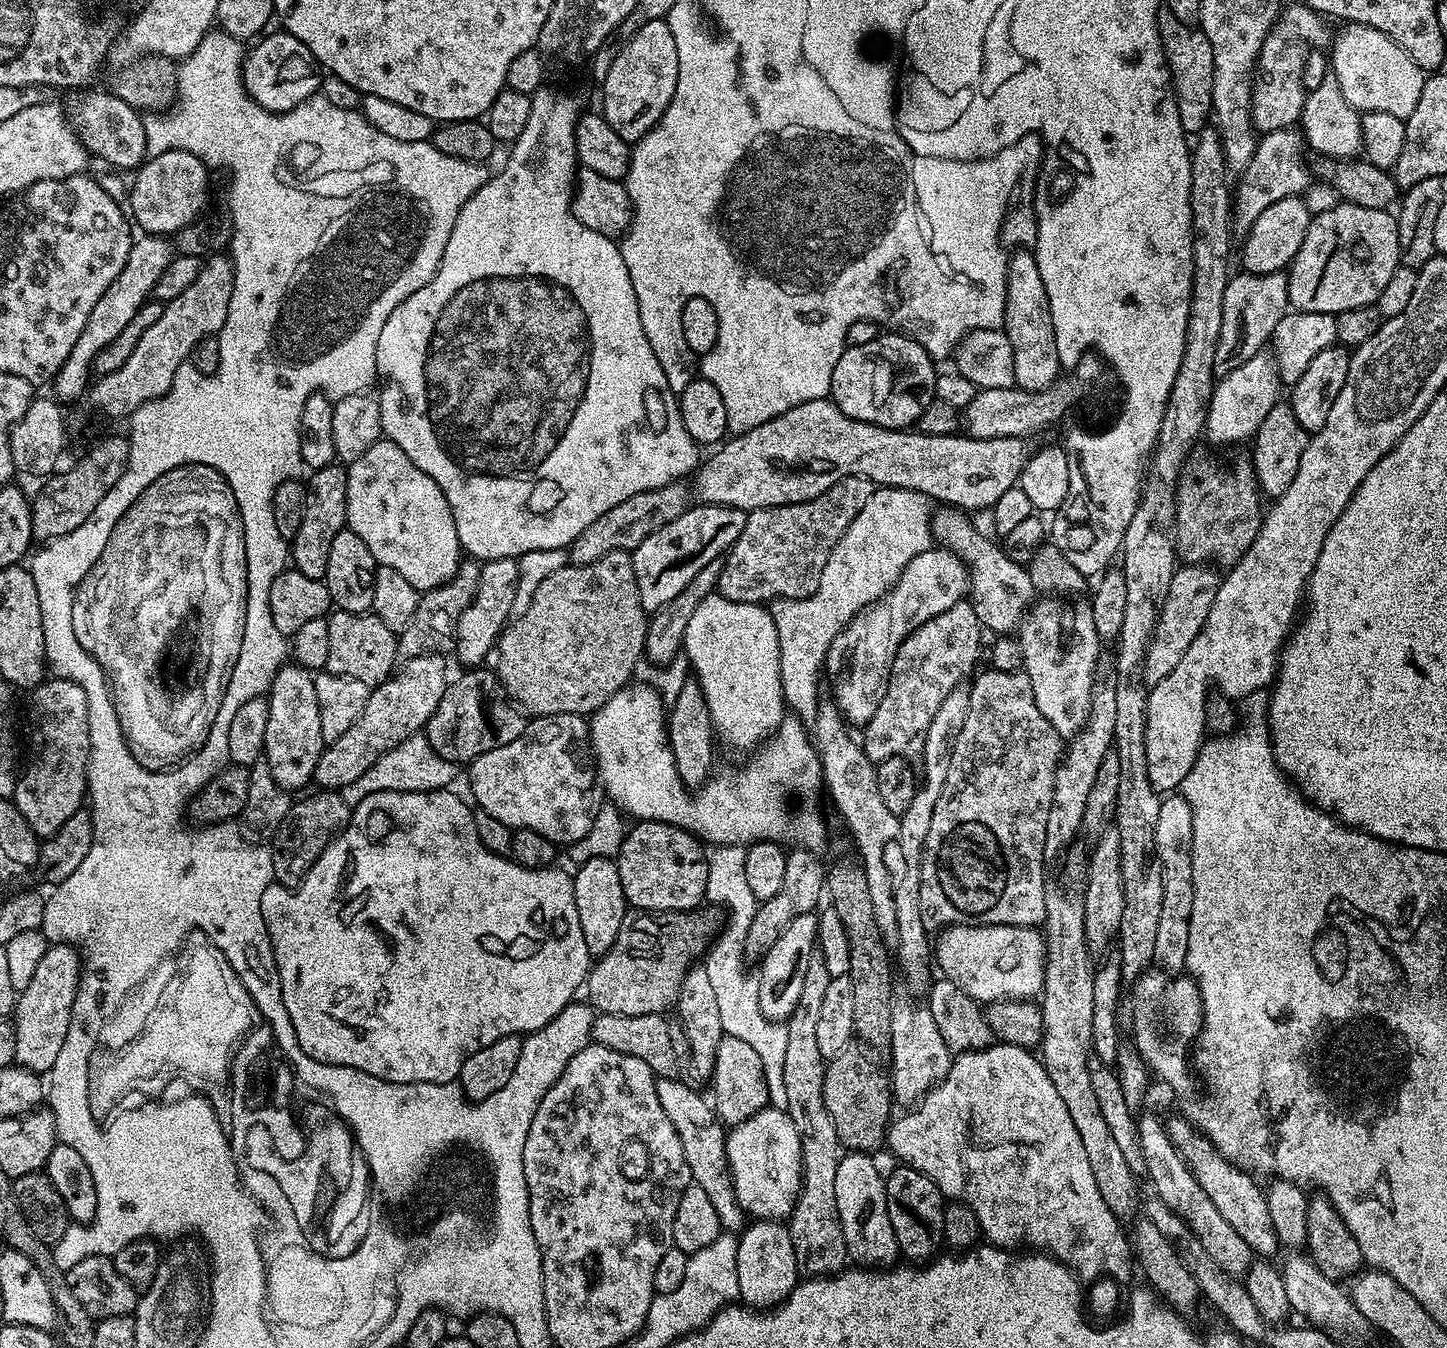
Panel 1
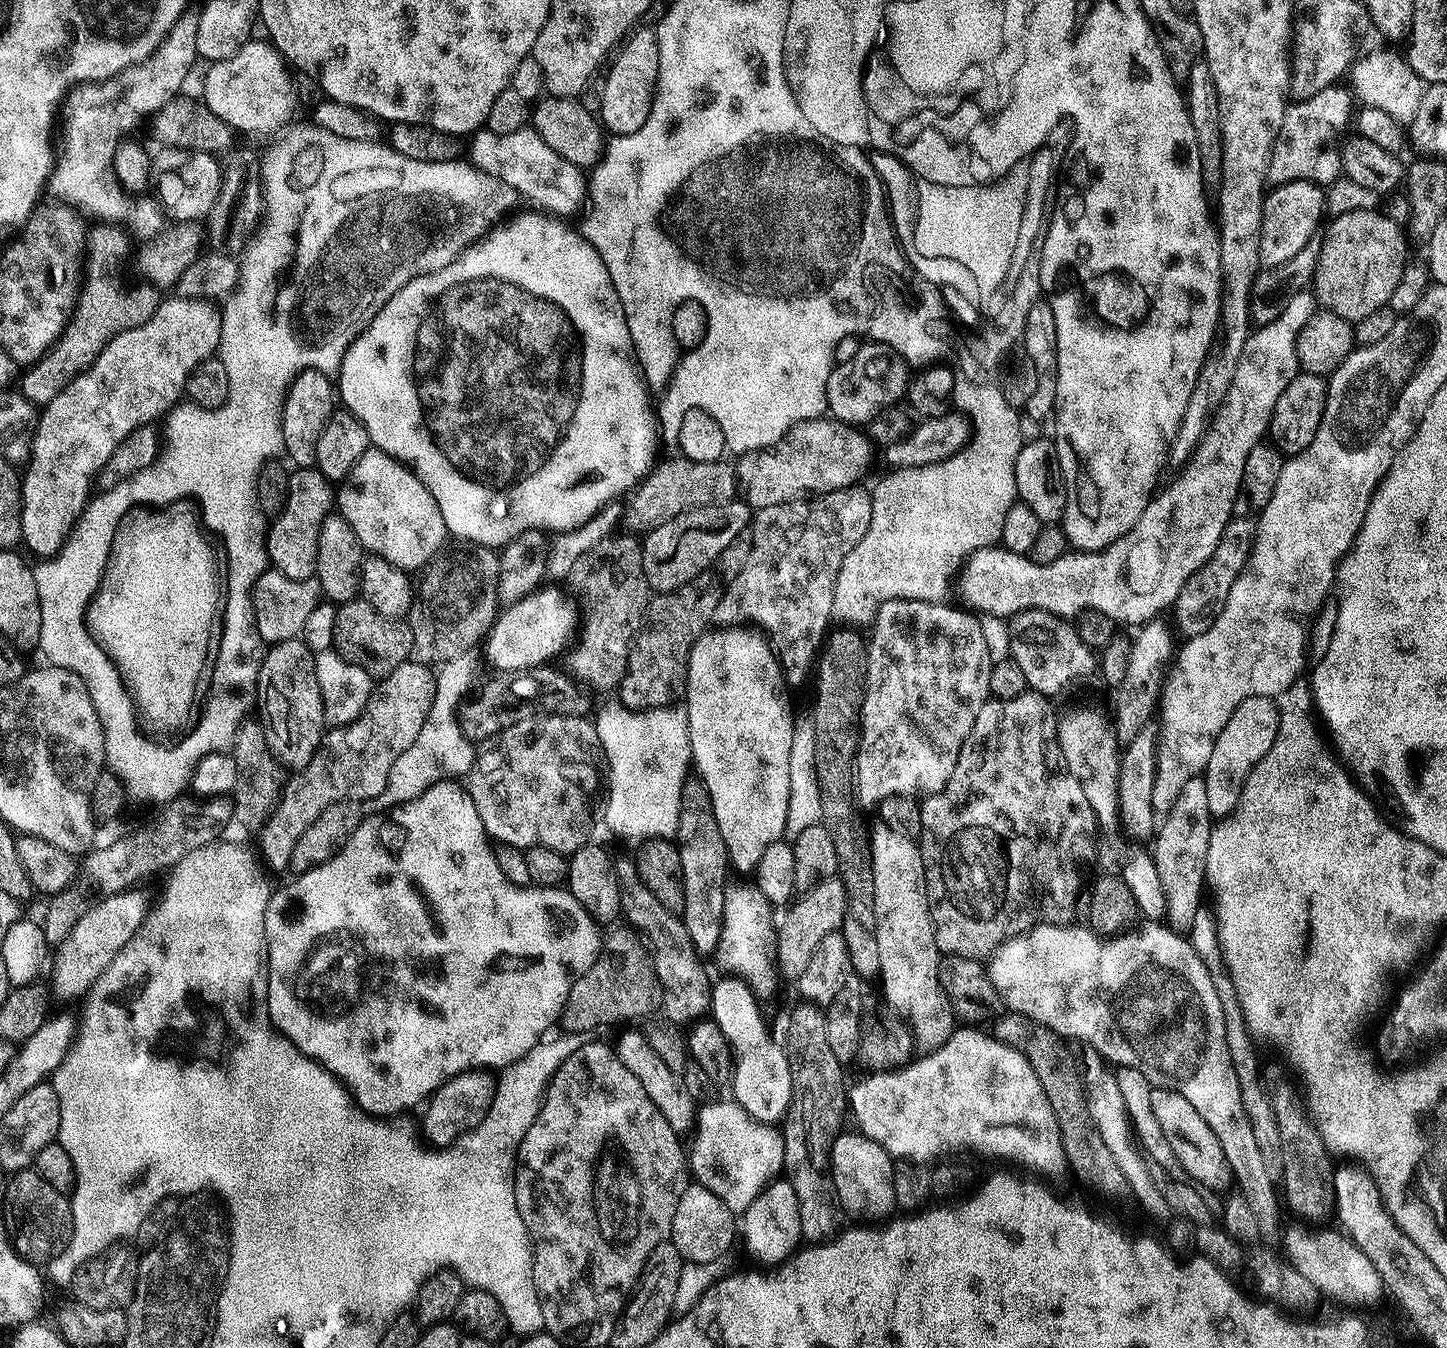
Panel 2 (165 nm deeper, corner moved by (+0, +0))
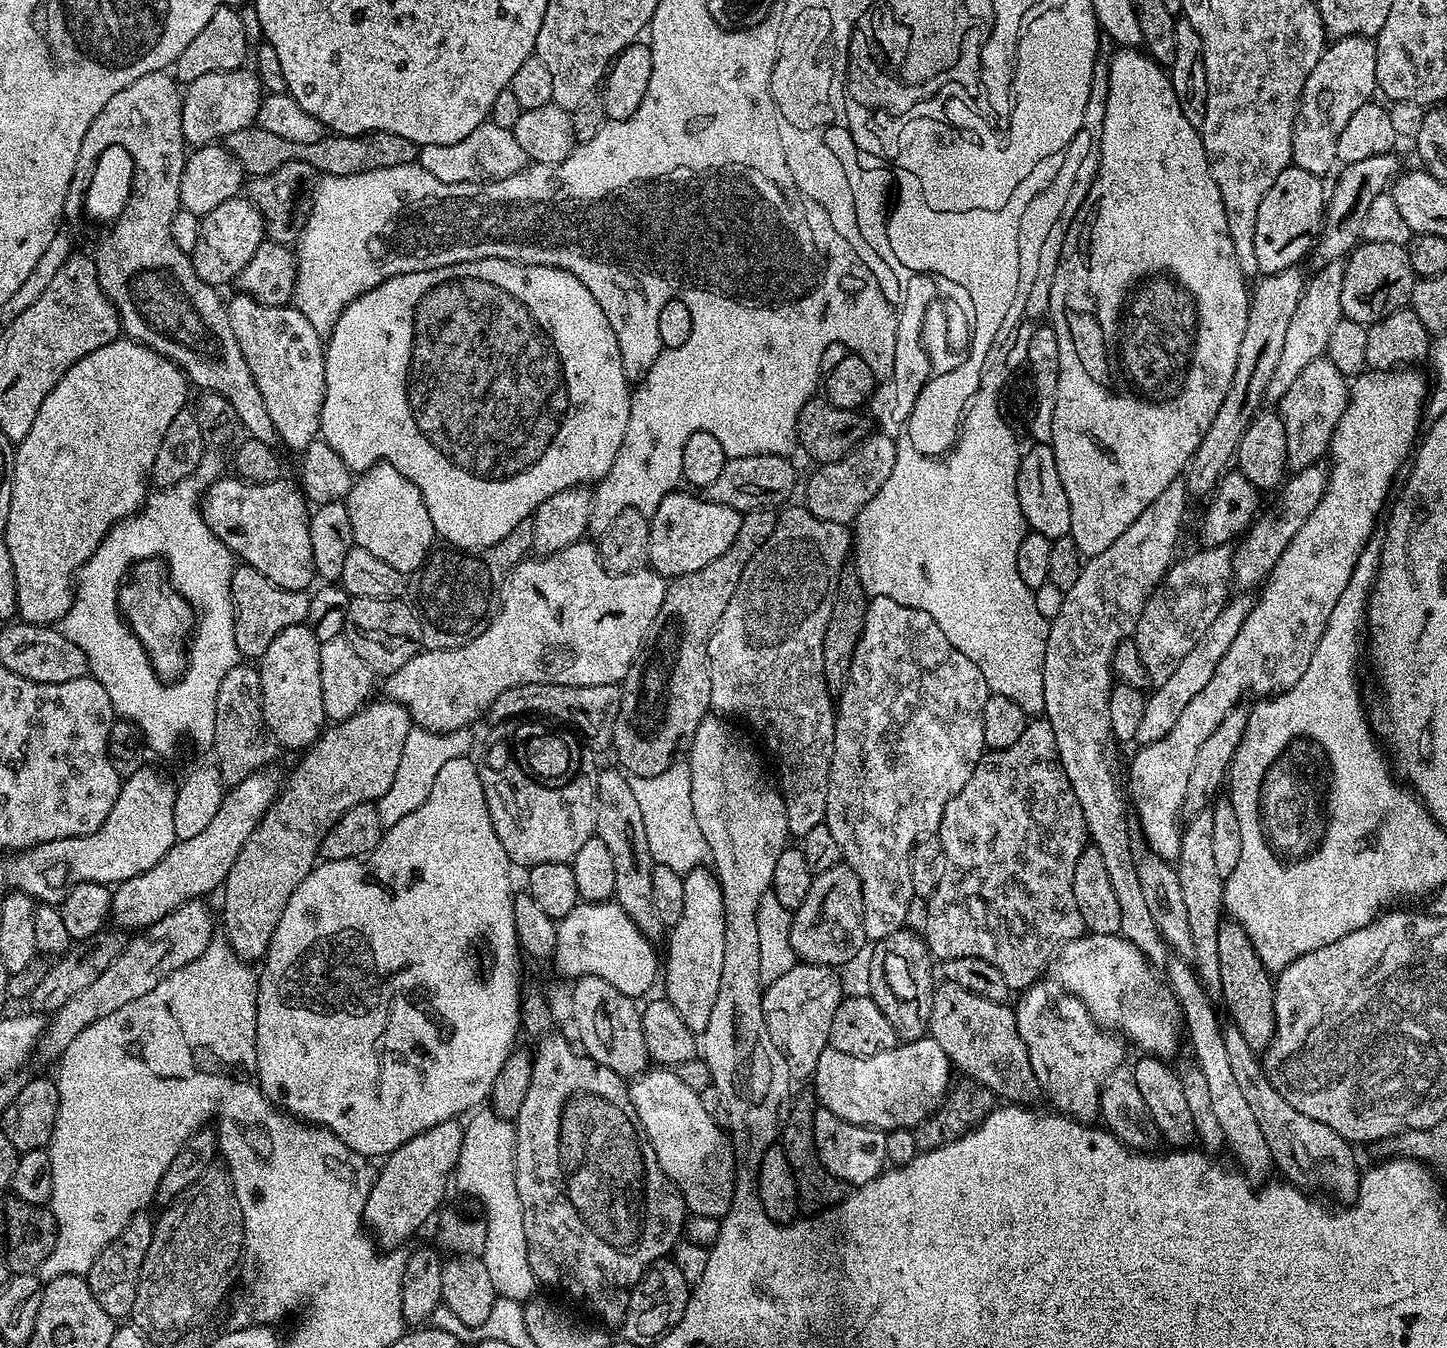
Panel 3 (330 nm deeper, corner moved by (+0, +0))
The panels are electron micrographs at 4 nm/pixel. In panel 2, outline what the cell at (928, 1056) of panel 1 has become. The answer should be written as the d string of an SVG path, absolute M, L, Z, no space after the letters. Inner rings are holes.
M878 824L870 834L868 853L874 878L878 982L882 984L884 998L891 1010L906 1016L912 1026L918 1052L927 1054L944 1045L952 1035L954 1012L939 984L942 953L933 934L919 845L900 831Z

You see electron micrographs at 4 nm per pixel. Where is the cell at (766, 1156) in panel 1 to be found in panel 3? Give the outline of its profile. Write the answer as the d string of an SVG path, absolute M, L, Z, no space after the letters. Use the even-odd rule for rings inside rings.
M656 1066L635 1077L631 1081L628 1093L632 1099L634 1110L646 1130L646 1138L650 1142L650 1146L654 1146L654 1154L658 1158L662 1170L680 1192L685 1209L693 1216L727 1217L736 1181L734 1148L732 1152L731 1146L728 1145L729 1137L726 1135L725 1129L723 1127L720 1129L716 1125L717 1121L714 1117L706 1114L706 1106L702 1106L699 1092L690 1090L690 1086L686 1086L686 1082L682 1082L682 1078L678 1078L675 1071L664 1066Z

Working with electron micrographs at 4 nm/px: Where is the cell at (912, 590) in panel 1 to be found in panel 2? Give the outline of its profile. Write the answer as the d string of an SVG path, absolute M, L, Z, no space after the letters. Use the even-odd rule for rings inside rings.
M1293 291L1285 299L1278 318L1259 325L1249 335L1242 350L1242 358L1238 358L1238 370L1234 370L1234 382L1230 382L1224 401L1208 421L1208 429L1204 431L1199 446L1192 452L1188 463L1183 465L1181 472L1184 473L1173 482L1172 489L1161 500L1153 499L1146 506L1138 522L1134 522L1125 536L1115 540L1109 548L1097 552L1069 550L1062 558L1049 564L1036 564L1027 555L1011 552L1002 546L979 548L968 557L968 569L960 576L963 603L973 613L984 616L1011 618L1028 608L1046 610L1057 618L1076 618L1086 612L1096 612L1099 616L1107 616L1109 621L1117 625L1131 626L1139 626L1159 617L1163 608L1171 609L1182 586L1186 586L1192 573L1201 568L1206 558L1210 558L1214 546L1218 546L1222 538L1222 530L1226 530L1229 520L1233 519L1237 511L1236 500L1238 504L1241 499L1242 470L1246 470L1246 458L1250 450L1254 450L1254 446L1265 439L1274 405L1278 403L1278 398L1282 398L1282 390L1286 390L1297 372L1301 371L1296 336L1317 311L1316 297L1311 291Z

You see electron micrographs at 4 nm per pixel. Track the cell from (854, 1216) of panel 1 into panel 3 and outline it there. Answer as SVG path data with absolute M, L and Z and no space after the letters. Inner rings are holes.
M820 1106L813 1111L812 1129L822 1166L830 1170L830 1174L834 1174L834 1178L838 1178L844 1185L859 1186L874 1182L874 1178L878 1178L886 1170L886 1135L879 1128L846 1122L846 1118L838 1118L838 1114Z

